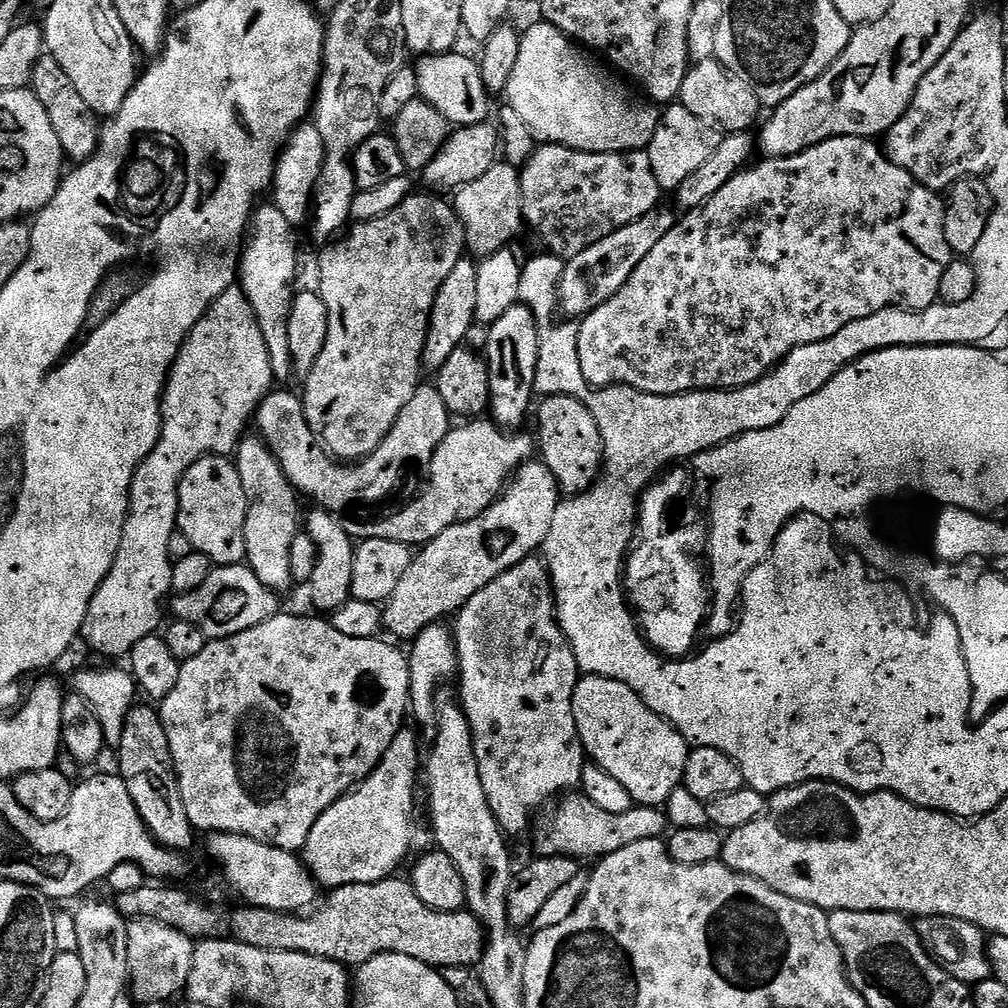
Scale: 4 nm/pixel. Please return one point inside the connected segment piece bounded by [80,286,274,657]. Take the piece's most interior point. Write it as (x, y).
(222, 374)

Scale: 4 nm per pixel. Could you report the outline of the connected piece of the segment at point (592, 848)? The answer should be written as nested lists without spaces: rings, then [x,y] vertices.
[[[583,794],[565,795],[556,806],[556,813],[536,836],[535,851],[542,856],[603,858],[622,850],[622,846],[630,846],[630,842],[659,840],[670,828],[668,817],[660,808],[633,806],[626,810],[626,814],[606,814],[606,810],[598,810],[598,806],[594,806],[594,802],[587,800]]]

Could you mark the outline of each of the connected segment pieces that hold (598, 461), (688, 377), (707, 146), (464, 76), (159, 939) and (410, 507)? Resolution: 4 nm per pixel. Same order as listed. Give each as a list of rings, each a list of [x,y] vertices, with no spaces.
[[[546,396],[539,401],[534,420],[535,416],[540,423],[539,455],[559,482],[561,493],[571,498],[588,491],[600,479],[604,462],[604,443],[598,422],[594,422],[594,414],[590,414],[583,402],[573,396]]]
[[[835,136],[829,140],[822,141],[821,144],[810,146],[806,150],[802,150],[793,156],[774,156],[761,159],[762,162],[757,168],[748,166],[737,172],[736,176],[730,178],[730,182],[726,182],[726,186],[722,186],[722,190],[718,190],[718,194],[714,194],[714,198],[706,201],[701,208],[685,211],[683,215],[677,219],[676,225],[668,231],[666,238],[662,238],[662,242],[658,242],[658,246],[654,246],[654,250],[650,250],[650,254],[646,254],[646,258],[642,258],[642,262],[638,262],[638,266],[634,270],[634,274],[630,274],[626,286],[622,286],[622,290],[618,290],[618,294],[611,296],[605,304],[598,306],[593,312],[588,313],[587,316],[579,321],[578,362],[582,362],[584,379],[597,390],[611,388],[614,384],[624,384],[628,388],[637,388],[640,392],[654,394],[655,396],[677,396],[679,392],[694,392],[697,390],[741,388],[742,386],[761,380],[767,372],[771,372],[780,361],[785,360],[798,346],[822,342],[826,338],[838,334],[838,330],[850,326],[850,322],[861,320],[862,318],[870,318],[870,314],[878,314],[887,308],[903,308],[915,314],[926,310],[931,304],[937,303],[940,299],[939,287],[941,285],[942,274],[945,273],[946,268],[950,266],[954,259],[954,253],[950,250],[950,246],[946,242],[946,234],[944,233],[945,201],[941,199],[937,193],[932,192],[926,186],[922,186],[922,182],[915,180],[909,172],[902,170],[902,166],[898,166],[893,160],[888,159],[885,149],[881,147],[881,145],[879,148],[876,144],[879,143],[877,143],[875,139],[867,136]]]
[[[673,102],[667,105],[660,112],[660,121],[652,131],[652,137],[646,149],[650,158],[650,170],[654,170],[654,178],[658,178],[658,186],[661,190],[668,194],[675,193],[676,188],[682,186],[682,182],[686,182],[686,178],[690,178],[694,170],[701,168],[709,160],[710,154],[714,154],[714,150],[718,150],[721,139],[721,133],[713,125],[705,123],[696,114],[690,114],[690,110],[686,110],[684,104]]]
[[[453,50],[443,56],[421,56],[414,67],[418,74],[419,99],[434,106],[434,110],[438,110],[449,125],[464,128],[485,123],[489,119],[488,111],[492,108],[488,101],[490,93],[484,87],[480,66],[475,59],[463,56],[460,50]]]
[[[150,918],[128,920],[128,987],[133,1001],[140,1004],[160,1004],[185,991],[192,965],[194,941],[191,936]]]
[[[476,418],[461,424],[464,424],[461,428],[453,427],[448,431],[438,450],[434,450],[432,459],[427,461],[428,485],[424,493],[385,520],[351,525],[351,535],[357,541],[386,538],[409,546],[429,544],[442,534],[442,530],[482,514],[482,510],[501,496],[516,471],[533,459],[534,440],[524,430],[505,430],[488,418]]]

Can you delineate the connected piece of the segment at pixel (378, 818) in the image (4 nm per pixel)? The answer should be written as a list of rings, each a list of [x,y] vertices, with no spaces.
[[[408,726],[401,727],[400,733],[394,738],[394,742],[390,744],[384,757],[380,760],[380,765],[377,766],[368,777],[361,782],[360,785],[353,788],[352,791],[347,792],[342,799],[334,802],[334,806],[330,806],[318,818],[318,822],[314,822],[314,830],[310,830],[310,838],[306,842],[306,846],[302,849],[302,859],[312,874],[313,880],[317,885],[323,886],[325,889],[331,890],[334,888],[341,888],[347,884],[361,884],[362,882],[378,882],[379,880],[387,880],[393,875],[392,872],[404,860],[404,855],[408,852],[408,842],[412,838],[412,807],[416,804],[416,775],[422,772],[422,748],[420,752],[420,740],[414,733],[408,729]]]

